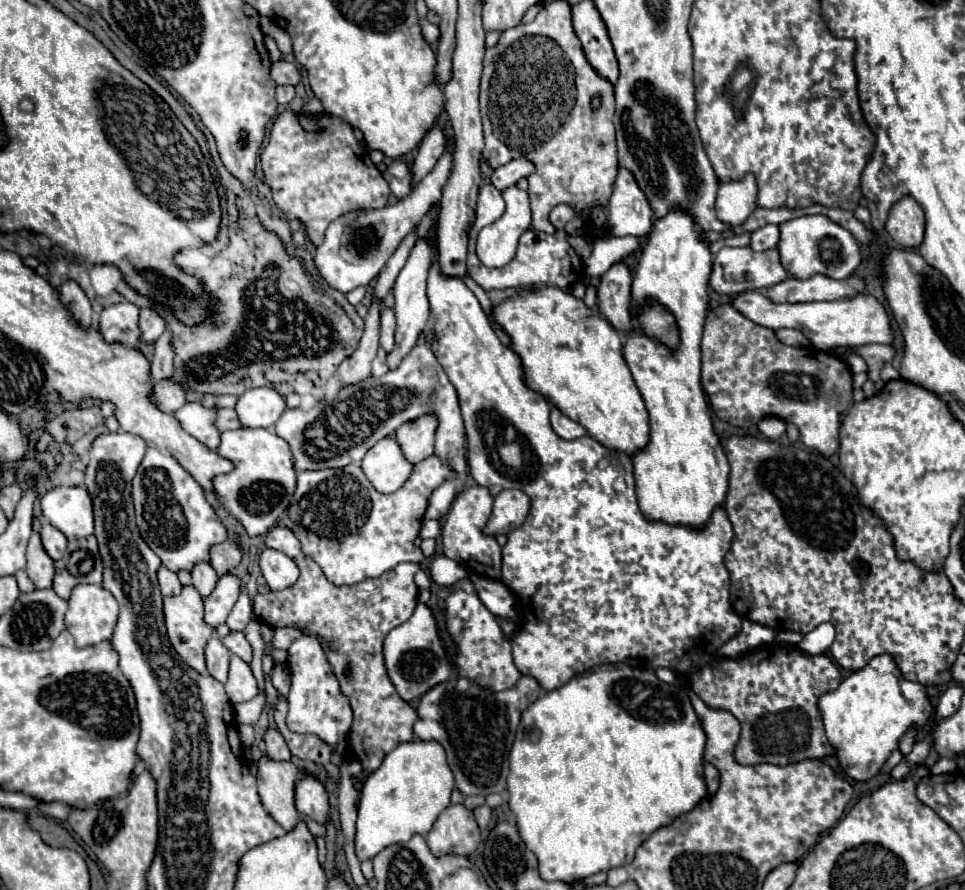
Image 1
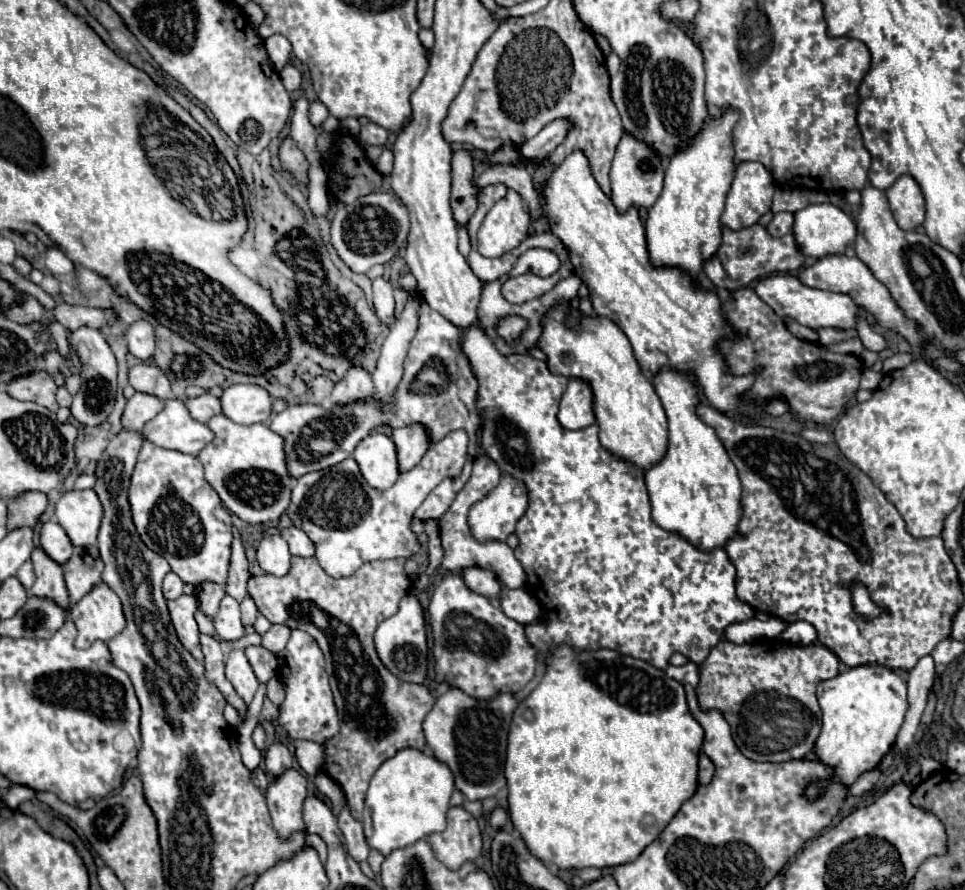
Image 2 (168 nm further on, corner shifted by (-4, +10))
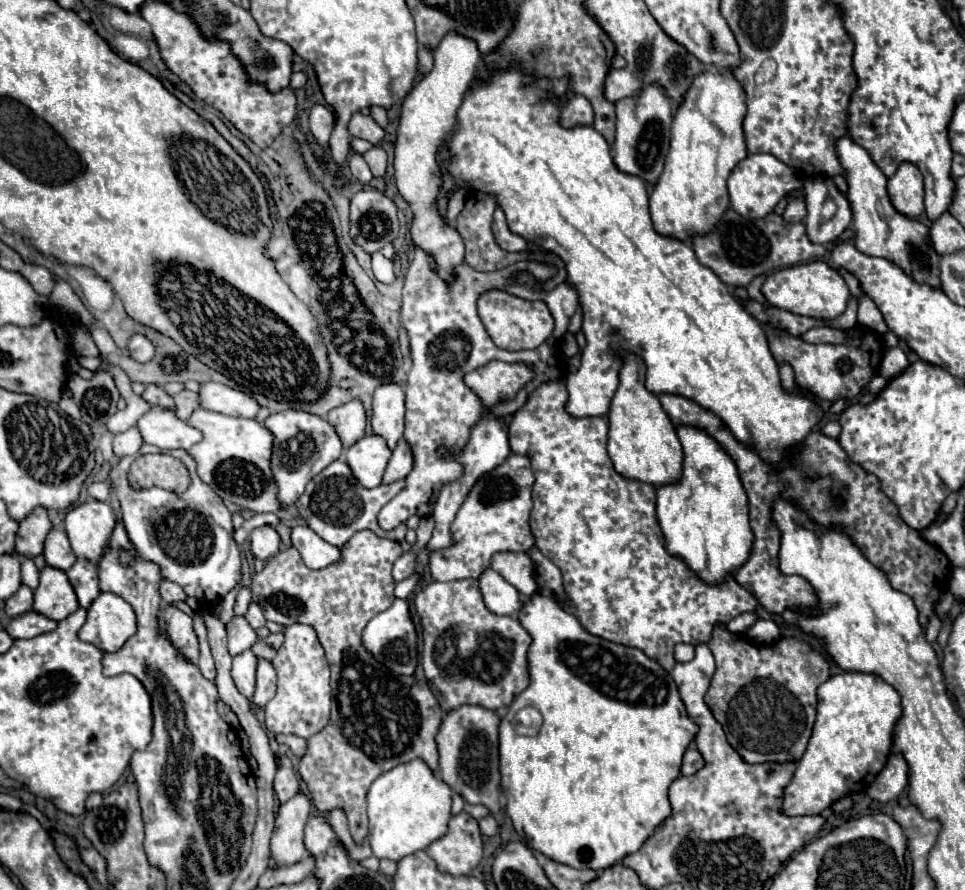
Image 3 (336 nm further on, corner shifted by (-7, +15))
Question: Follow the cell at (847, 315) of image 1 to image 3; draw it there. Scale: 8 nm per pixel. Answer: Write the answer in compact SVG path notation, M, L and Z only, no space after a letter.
M823 260L775 270L763 282L761 292L773 306L777 306L781 310L789 310L793 314L811 316L811 318L825 318L825 320L841 316L845 312L847 300L849 300L849 288L847 288L845 280L841 278L839 272L831 270Z

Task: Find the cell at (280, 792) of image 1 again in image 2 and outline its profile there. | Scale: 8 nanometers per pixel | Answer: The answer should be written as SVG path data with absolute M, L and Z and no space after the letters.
M288 769L282 777L268 785L266 801L272 817L272 825L280 839L288 839L292 833L302 831L302 807L308 795L306 777L296 769Z

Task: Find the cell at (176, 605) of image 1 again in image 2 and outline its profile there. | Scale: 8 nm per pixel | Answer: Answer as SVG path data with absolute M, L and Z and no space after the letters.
M182 595L174 601L168 601L168 611L170 611L170 617L172 617L172 625L178 633L178 639L180 643L192 653L192 657L196 661L202 663L202 651L200 651L200 645L198 645L198 625L194 621L194 611L198 609L198 603L192 595Z

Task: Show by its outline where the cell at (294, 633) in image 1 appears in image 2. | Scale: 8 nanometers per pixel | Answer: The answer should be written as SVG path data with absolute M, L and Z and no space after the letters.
M272 625L268 633L262 635L262 647L268 649L270 653L278 655L284 647L286 647L286 641L290 639L290 629L286 629L286 625Z

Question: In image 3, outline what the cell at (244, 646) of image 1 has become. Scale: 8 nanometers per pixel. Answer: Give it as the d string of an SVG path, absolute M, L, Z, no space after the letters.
M257 660L257 690L251 698L255 706L265 706L275 696L275 668L269 660Z

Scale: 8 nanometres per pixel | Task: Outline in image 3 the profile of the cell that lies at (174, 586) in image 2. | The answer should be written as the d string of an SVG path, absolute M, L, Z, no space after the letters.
M163 580L159 590L161 590L161 598L165 604L175 604L175 602L181 602L187 598L185 590L179 584L173 584L171 580Z

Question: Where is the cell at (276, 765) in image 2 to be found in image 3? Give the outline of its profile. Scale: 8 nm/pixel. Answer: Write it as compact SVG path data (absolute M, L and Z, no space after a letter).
M277 756L277 774L275 774L273 788L275 788L279 802L285 802L299 792L301 788L299 778L297 778L297 772L289 756Z

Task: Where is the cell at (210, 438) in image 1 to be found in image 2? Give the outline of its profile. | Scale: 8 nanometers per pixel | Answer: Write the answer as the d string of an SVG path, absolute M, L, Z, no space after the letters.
M182 399L164 401L164 409L144 425L142 435L158 447L188 455L196 455L214 439L214 433L210 433L204 423L190 421L190 413L186 413Z

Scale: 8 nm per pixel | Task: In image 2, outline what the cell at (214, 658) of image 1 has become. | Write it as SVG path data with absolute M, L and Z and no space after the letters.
M200 635L200 647L202 647L202 653L204 653L204 669L206 669L204 675L206 675L208 683L216 685L222 691L226 701L238 711L240 721L244 721L248 705L242 701L242 697L238 697L234 693L234 687L230 685L230 681L226 681L222 645L218 641L214 641L210 635Z

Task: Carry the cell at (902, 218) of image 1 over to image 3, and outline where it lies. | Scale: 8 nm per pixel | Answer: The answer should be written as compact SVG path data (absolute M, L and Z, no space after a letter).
M903 162L897 168L895 176L889 178L887 190L889 190L889 198L895 206L895 210L901 212L903 216L915 218L925 210L925 206L923 206L923 198L925 198L923 176L917 166Z

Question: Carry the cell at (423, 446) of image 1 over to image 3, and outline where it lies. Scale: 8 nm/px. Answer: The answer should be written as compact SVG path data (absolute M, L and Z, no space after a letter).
M401 438L401 440L397 442L397 448L393 450L393 456L391 456L389 466L387 466L387 470L385 470L383 484L401 480L401 478L405 478L411 470L413 470L413 452L411 452L411 446L407 444L407 440Z

